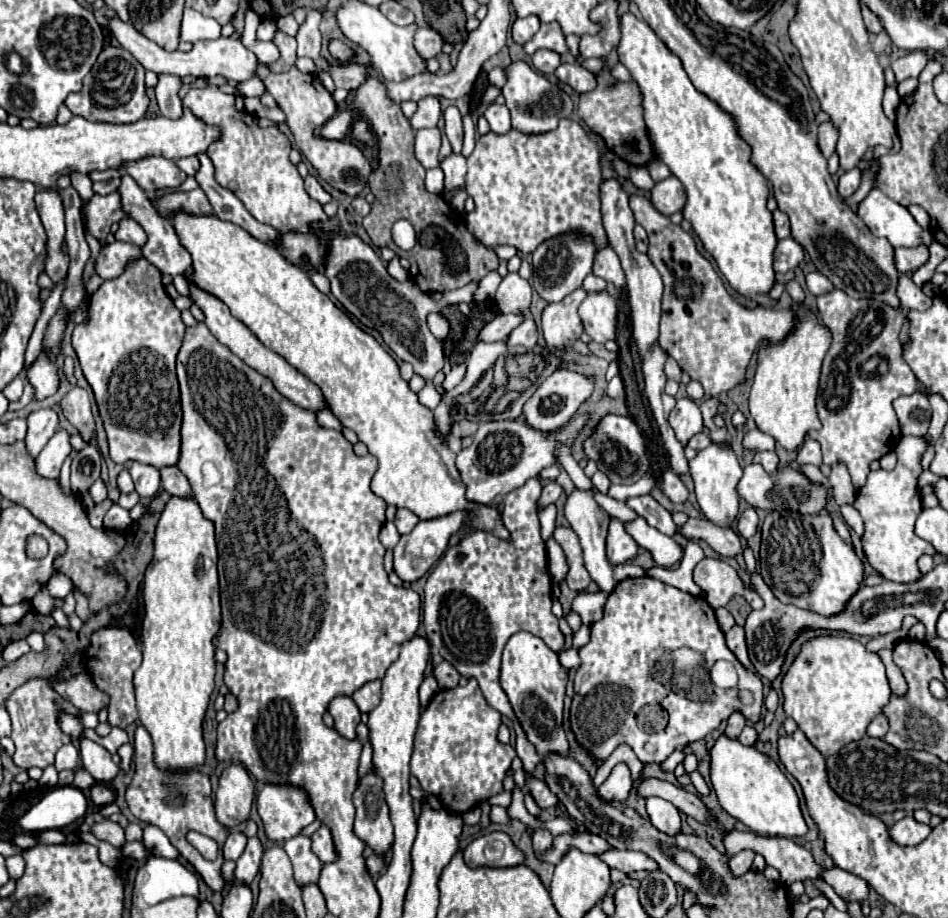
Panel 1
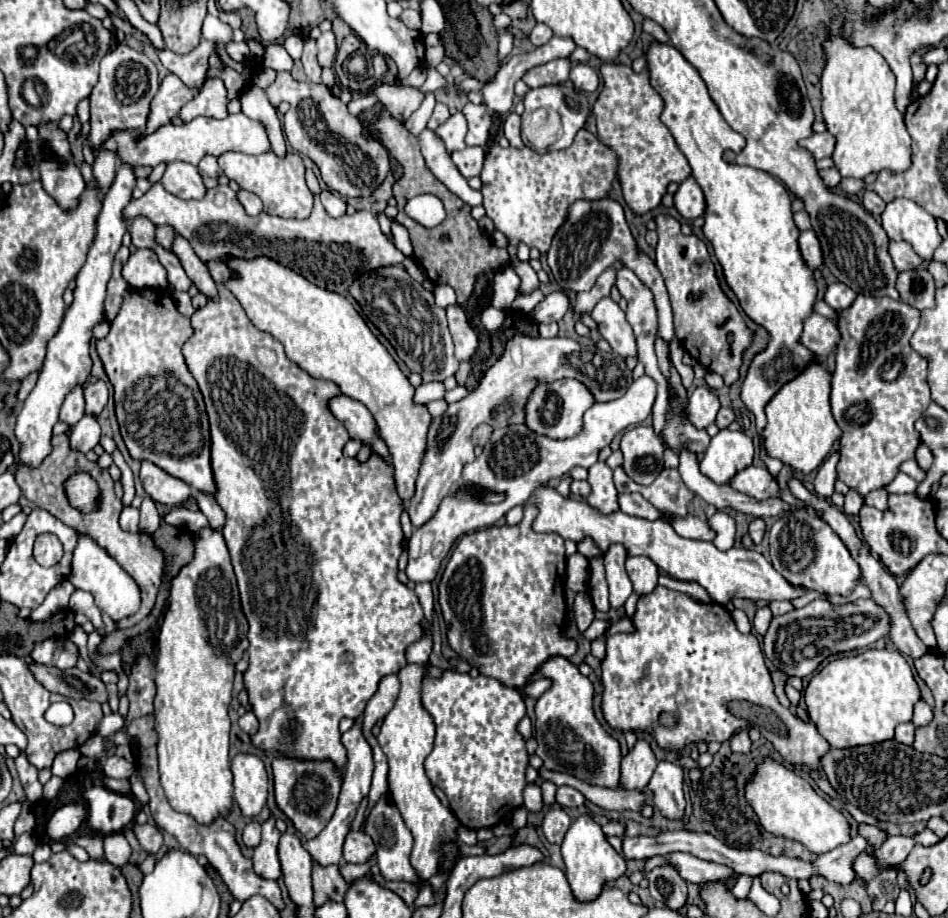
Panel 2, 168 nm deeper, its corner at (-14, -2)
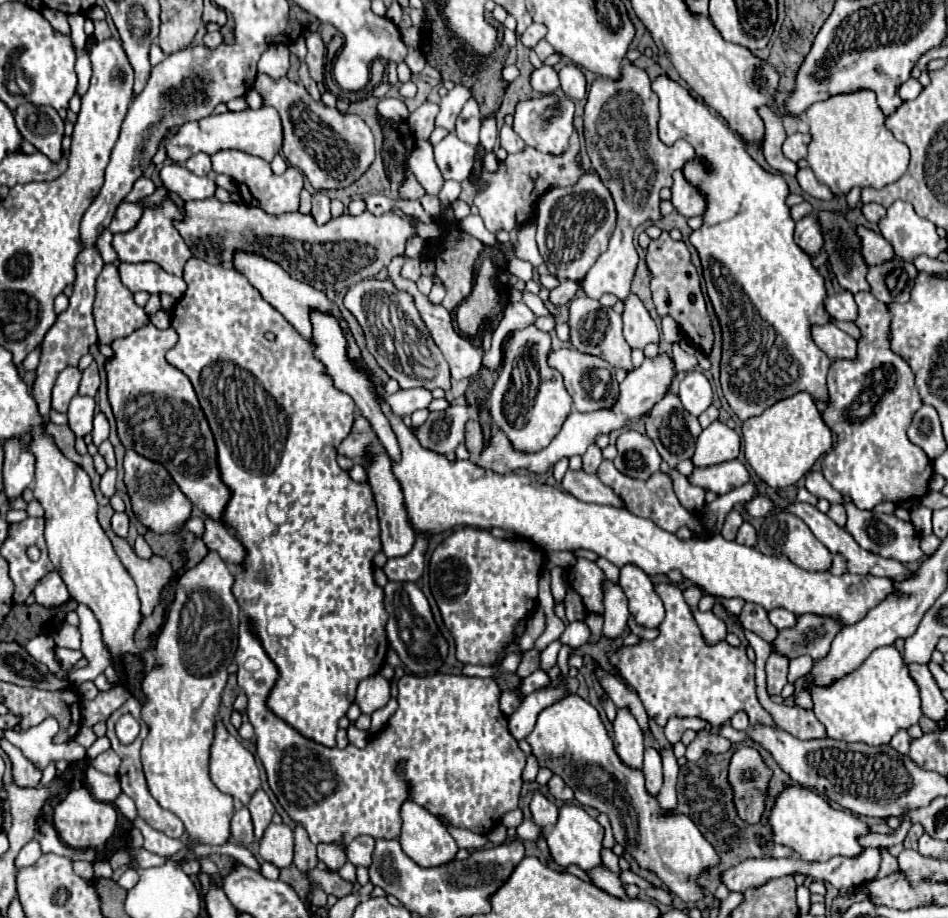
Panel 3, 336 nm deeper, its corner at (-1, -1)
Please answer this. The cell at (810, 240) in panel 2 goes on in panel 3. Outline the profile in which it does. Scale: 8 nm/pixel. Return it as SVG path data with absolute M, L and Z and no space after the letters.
M812 212L796 222L796 244L810 256L818 254L822 248L822 228L818 228L818 216Z

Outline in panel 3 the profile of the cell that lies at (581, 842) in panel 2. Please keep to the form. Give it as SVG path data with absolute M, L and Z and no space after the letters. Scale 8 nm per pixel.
M568 802L568 804L564 804L560 808L558 822L554 824L552 832L546 836L546 842L548 842L548 848L550 848L552 860L560 868L564 868L568 864L576 864L576 866L580 866L584 870L592 870L598 864L602 864L602 860L600 860L602 836L604 836L604 828L592 816L588 816L588 812L582 806Z

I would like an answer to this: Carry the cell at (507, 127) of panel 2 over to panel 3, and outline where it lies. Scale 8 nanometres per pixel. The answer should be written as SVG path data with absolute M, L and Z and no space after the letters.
M504 126L500 130L500 146L508 152L508 154L516 154L516 152L522 152L526 148L524 140L510 128L510 126Z

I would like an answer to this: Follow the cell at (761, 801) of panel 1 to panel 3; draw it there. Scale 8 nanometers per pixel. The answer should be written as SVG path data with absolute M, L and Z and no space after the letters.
M788 786L780 794L770 816L770 826L774 842L790 846L794 852L800 854L802 860L808 862L826 862L834 856L860 856L864 848L858 844L858 838L870 832L868 824L852 812L836 810L828 804L828 800L800 786Z

